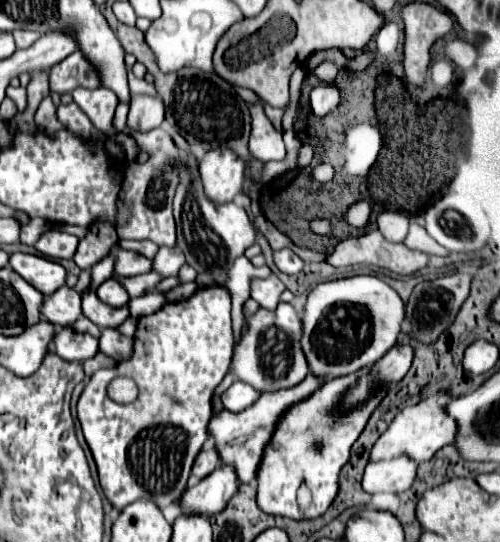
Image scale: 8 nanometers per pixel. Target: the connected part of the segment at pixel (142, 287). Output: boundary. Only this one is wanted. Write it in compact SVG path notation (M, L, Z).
M147 272L141 276L131 276L131 278L123 278L123 276L113 276L129 294L129 298L147 294L155 290L155 284L161 280L161 276L155 276L155 272Z

